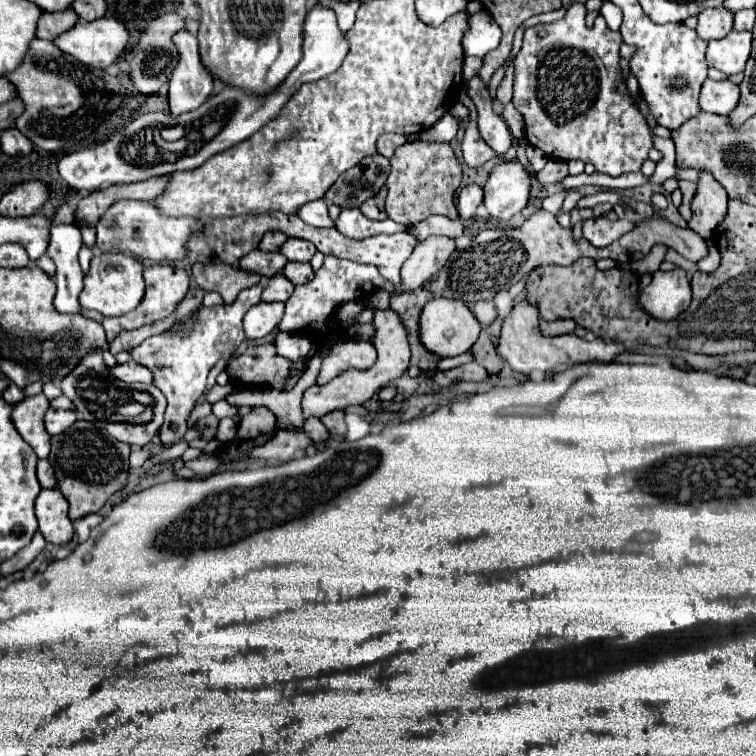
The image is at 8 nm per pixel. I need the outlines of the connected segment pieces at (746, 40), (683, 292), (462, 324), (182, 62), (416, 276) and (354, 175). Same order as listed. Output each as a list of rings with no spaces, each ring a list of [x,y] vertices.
[[[731,30],[721,40],[711,40],[707,46],[707,64],[727,76],[743,72],[751,52],[751,32]]]
[[[675,268],[671,272],[657,270],[651,284],[639,294],[639,304],[655,318],[671,320],[677,312],[683,312],[691,300],[691,286],[685,270]]]
[[[441,296],[433,298],[431,302],[423,306],[421,316],[419,316],[419,340],[427,352],[439,358],[451,358],[451,356],[465,354],[475,344],[479,332],[481,332],[481,326],[463,300],[449,300]]]
[[[187,28],[173,36],[173,44],[179,50],[179,64],[169,78],[169,106],[171,114],[179,116],[181,112],[197,110],[207,100],[213,78],[201,64],[197,38]]]
[[[429,236],[419,242],[413,254],[405,260],[401,268],[401,284],[395,286],[393,294],[403,294],[423,286],[433,274],[437,274],[449,256],[455,252],[455,240],[445,236]]]
[[[375,154],[361,160],[357,166],[337,178],[337,182],[325,194],[327,202],[339,208],[359,208],[367,198],[375,196],[389,176],[389,160]]]

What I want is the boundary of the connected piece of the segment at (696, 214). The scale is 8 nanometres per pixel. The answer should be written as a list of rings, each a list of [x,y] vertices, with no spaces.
[[[699,172],[697,194],[691,204],[693,216],[689,220],[689,228],[709,240],[717,224],[721,224],[727,214],[727,200],[727,192],[721,188],[721,184],[717,184],[717,180],[713,180],[713,176],[707,172]]]

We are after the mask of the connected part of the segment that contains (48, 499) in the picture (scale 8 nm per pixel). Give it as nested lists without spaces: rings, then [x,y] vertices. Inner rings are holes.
[[[57,488],[41,490],[41,494],[35,500],[35,514],[39,520],[39,532],[47,542],[71,542],[73,522],[67,518],[67,500]]]

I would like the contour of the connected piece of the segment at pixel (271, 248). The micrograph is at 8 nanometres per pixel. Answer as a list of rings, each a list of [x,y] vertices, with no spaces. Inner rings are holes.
[[[267,232],[267,234],[263,236],[259,248],[261,248],[263,252],[277,252],[277,250],[283,246],[285,240],[287,240],[287,236],[285,236],[283,232]]]

